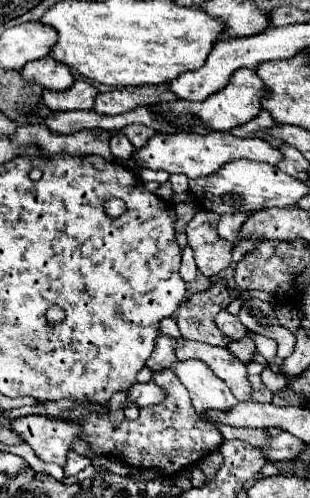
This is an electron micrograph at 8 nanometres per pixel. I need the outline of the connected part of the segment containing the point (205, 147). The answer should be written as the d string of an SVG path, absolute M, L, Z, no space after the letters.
M180 131L176 135L166 135L166 133L154 135L144 149L138 149L134 153L132 159L148 169L164 169L168 173L184 173L190 179L198 179L198 177L208 177L216 173L220 167L236 159L250 159L250 161L262 161L268 165L278 165L282 157L284 155L280 149L274 149L268 141L258 137L238 139L222 131L214 131L212 135L196 135L196 133Z

